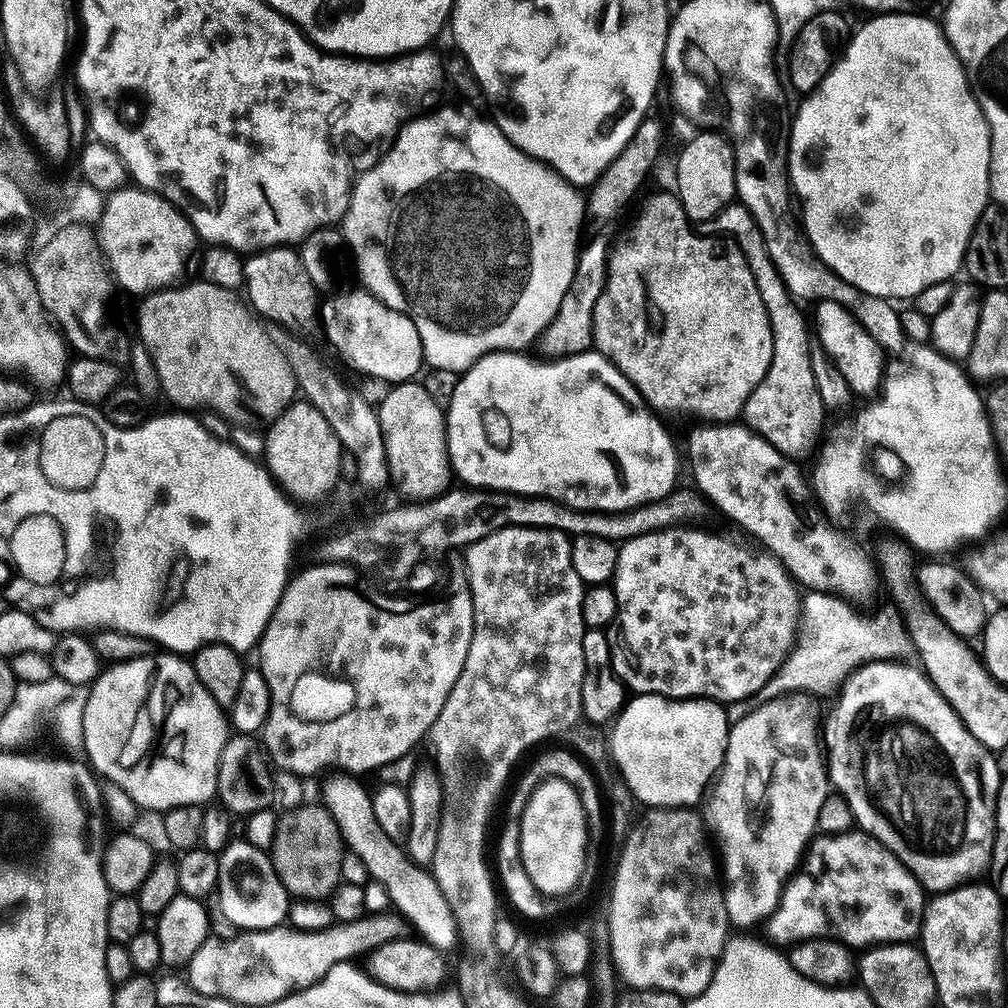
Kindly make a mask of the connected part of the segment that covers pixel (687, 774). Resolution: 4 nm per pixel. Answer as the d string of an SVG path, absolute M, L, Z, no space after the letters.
M633 695L620 709L620 715L611 721L610 729L610 760L620 771L619 779L628 788L633 797L635 795L648 808L692 808L699 805L705 799L706 789L711 785L715 775L724 765L724 755L728 745L728 729L730 721L725 705L715 700L668 700L665 696L642 696Z

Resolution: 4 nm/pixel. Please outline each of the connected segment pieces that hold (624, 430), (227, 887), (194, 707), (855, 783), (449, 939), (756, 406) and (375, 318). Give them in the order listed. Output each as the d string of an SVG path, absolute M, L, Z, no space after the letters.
M589 350L586 352L579 352L573 356L561 356L559 358L539 358L540 360L531 360L528 354L523 351L518 352L487 352L478 362L474 362L467 368L465 372L459 377L460 380L456 384L456 389L452 392L452 401L446 404L446 427L448 429L448 460L452 464L452 471L455 479L465 480L465 485L471 486L476 490L491 490L496 494L511 494L514 496L541 496L545 500L553 500L558 504L564 504L568 508L577 508L579 512L609 512L615 514L618 512L629 512L632 508L641 508L644 504L650 504L655 500L665 500L667 496L671 496L673 492L677 491L678 484L676 479L680 476L680 460L676 457L676 444L672 441L672 436L666 429L660 425L661 417L657 415L653 409L649 408L644 402L643 396L634 385L622 375L617 368L609 362L600 352Z
M233 839L219 853L218 886L220 912L225 918L245 931L279 927L287 917L290 907L288 891L282 886L272 865L272 857L265 849L255 848L247 839Z
M153 654L105 667L101 671L100 677L88 688L88 701L84 707L84 717L82 718L82 730L84 731L82 743L84 743L84 752L88 755L89 762L109 780L107 782L109 785L122 789L130 797L133 805L140 807L141 804L144 808L153 808L157 814L163 814L169 808L177 808L187 804L204 806L211 801L208 799L213 799L216 796L218 762L222 758L222 750L230 735L230 720L225 709L221 708L218 702L214 702L214 698L210 698L206 686L202 686L202 682L198 682L198 674L194 674L191 663L180 654L160 655L164 656Z
M891 659L886 660L873 660L870 664L863 664L861 668L856 669L855 672L850 673L847 680L840 685L838 689L838 695L840 697L836 700L836 705L828 712L828 717L823 717L822 720L822 748L826 753L826 769L828 771L828 779L830 781L831 787L835 789L841 800L848 803L848 809L852 811L852 819L854 821L855 827L859 831L865 832L868 836L873 836L878 843L882 846L886 846L886 850L890 850L896 855L900 861L916 875L916 879L919 880L921 888L927 890L932 894L939 894L942 892L948 892L952 888L959 888L960 885L975 881L977 878L989 871L992 862L992 847L996 841L996 795L1000 792L1000 781L1002 779L1002 773L1000 773L1000 768L996 765L996 760L993 753L986 746L982 746L982 742L978 738L974 738L974 734L970 734L970 730L966 730L966 726L958 718L958 714L951 708L948 704L948 699L941 694L939 690L932 684L931 680L928 678L927 672L921 670L919 667L911 668L908 664L892 664Z
M340 774L324 784L323 803L331 812L334 822L344 839L347 851L358 854L366 862L369 877L388 891L393 909L397 908L419 931L419 937L434 946L439 952L448 954L459 943L457 920L454 918L448 900L442 894L438 882L431 871L421 865L413 864L408 853L397 841L391 840L374 818L374 806L369 789L359 784L359 779L348 774Z
M733 202L726 205L714 218L699 221L698 231L702 236L719 234L721 237L731 238L740 247L750 266L750 274L754 274L758 294L762 294L762 306L766 306L766 314L770 318L770 366L766 370L766 378L762 378L754 394L750 394L742 413L743 419L747 427L766 438L766 442L770 442L779 452L789 458L800 458L803 452L811 450L826 415L824 403L818 394L818 386L814 382L814 370L810 370L809 321L808 324L804 321L804 316L800 313L801 305L782 282L766 250L762 230L744 204Z
M357 286L353 292L340 292L332 296L328 301L321 303L318 308L318 320L324 323L324 336L332 343L332 348L348 360L352 368L357 368L364 376L373 376L376 380L388 380L389 385L402 384L411 381L420 372L420 367L425 367L426 361L422 342L418 338L418 330L409 316L395 312L390 306L386 306L373 292L363 286Z

